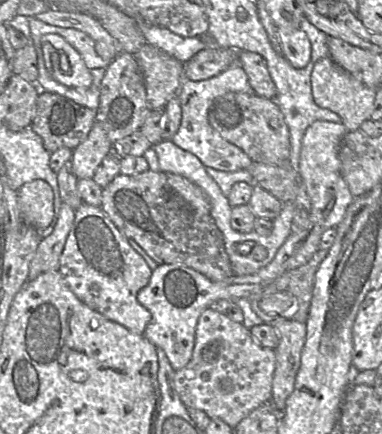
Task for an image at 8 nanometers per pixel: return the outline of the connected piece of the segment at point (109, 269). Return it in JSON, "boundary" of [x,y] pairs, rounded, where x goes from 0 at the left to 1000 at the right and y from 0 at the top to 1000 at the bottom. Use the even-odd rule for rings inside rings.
{"boundary":[[[217,468],[196,484],[154,624],[188,673],[238,712],[351,770],[377,770],[395,721],[361,696],[359,677],[387,654],[401,622],[262,477]]]}

